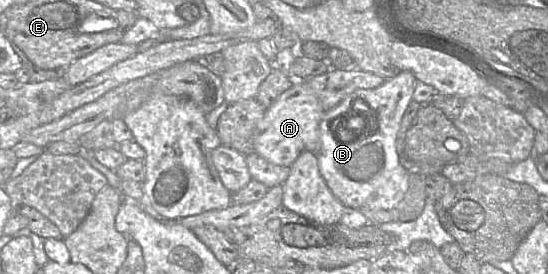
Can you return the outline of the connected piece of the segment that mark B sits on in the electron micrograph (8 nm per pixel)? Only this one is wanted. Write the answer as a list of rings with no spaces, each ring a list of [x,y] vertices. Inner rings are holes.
[[[401,71],[397,76],[373,89],[358,89],[346,95],[336,106],[326,110],[319,123],[320,147],[317,152],[320,173],[333,195],[352,209],[371,208],[390,210],[403,199],[407,187],[407,171],[400,163],[396,151],[396,138],[404,112],[413,100],[416,78],[410,71]],[[359,114],[366,125],[361,133],[348,134],[345,129],[349,120]]]

